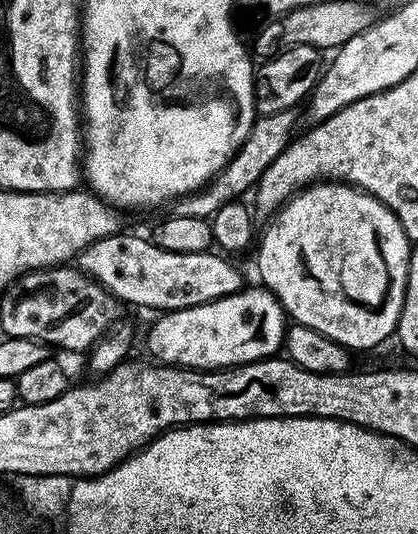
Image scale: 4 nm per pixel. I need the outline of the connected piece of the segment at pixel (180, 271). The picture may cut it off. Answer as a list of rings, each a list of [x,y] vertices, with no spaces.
[[[124,235],[107,236],[86,246],[78,257],[78,267],[125,305],[176,312],[180,308],[226,298],[245,287],[243,274],[219,251],[172,253],[152,243],[151,239]]]

